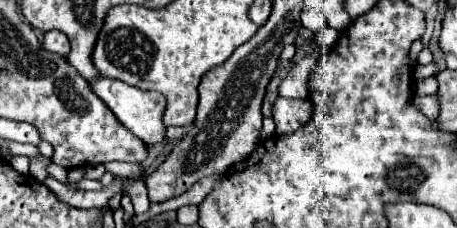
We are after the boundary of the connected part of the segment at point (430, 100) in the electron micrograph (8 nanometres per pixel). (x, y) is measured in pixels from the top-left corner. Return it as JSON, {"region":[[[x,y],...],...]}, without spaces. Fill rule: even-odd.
{"region":[[[415,97],[415,103],[429,119],[437,119],[437,97]]]}

